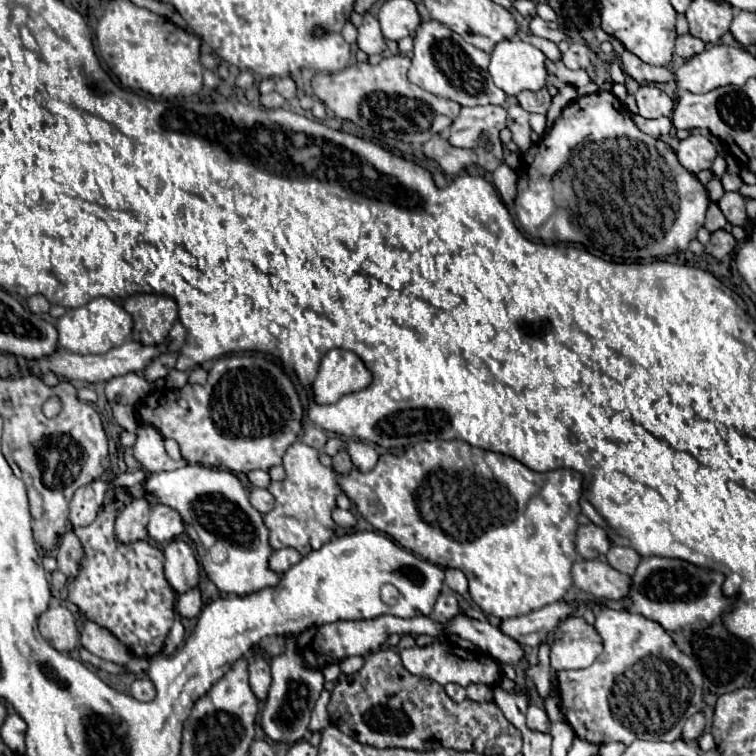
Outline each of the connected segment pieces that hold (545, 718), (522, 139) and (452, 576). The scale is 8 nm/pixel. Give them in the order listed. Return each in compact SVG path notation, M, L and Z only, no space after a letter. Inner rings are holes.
M529 705L527 709L527 727L533 729L533 731L541 731L541 733L549 733L549 727L551 727L551 721L549 721L549 715L543 707L537 707L537 705Z
M511 105L507 109L509 117L507 117L507 127L511 129L513 133L513 141L517 143L517 147L521 151L527 151L531 147L531 129L529 129L529 113L523 111L523 107L519 105Z
M447 569L445 571L445 583L453 591L457 591L459 595L465 595L467 593L467 579L465 579L465 575L459 569Z

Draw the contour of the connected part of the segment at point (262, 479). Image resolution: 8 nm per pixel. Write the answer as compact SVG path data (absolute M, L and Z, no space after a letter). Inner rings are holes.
M249 471L249 473L247 473L247 479L249 479L255 487L267 487L267 483L271 481L267 471Z

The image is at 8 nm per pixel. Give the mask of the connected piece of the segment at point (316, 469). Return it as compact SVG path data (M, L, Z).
M301 441L289 445L283 455L283 467L285 479L271 481L267 487L275 497L275 507L263 515L263 523L269 529L269 545L273 549L293 547L301 553L301 557L305 557L307 553L321 549L333 539L337 525L331 513L337 507L335 499L343 493L343 489L337 483L335 473L319 463L319 451Z

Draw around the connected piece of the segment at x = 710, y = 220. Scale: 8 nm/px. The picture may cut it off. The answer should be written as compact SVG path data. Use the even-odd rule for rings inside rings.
M711 203L709 205L709 211L707 211L707 219L705 219L705 229L707 231L717 231L717 229L725 229L725 231L731 231L731 225L727 223L725 215L719 211L717 203Z

